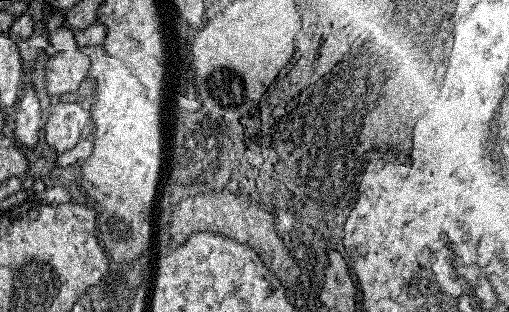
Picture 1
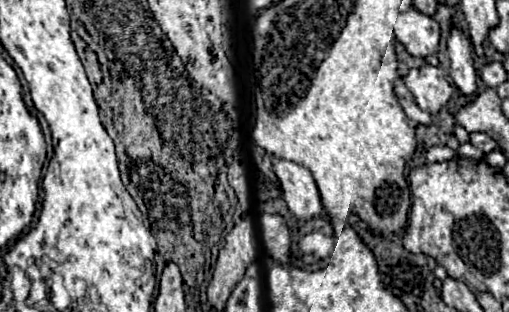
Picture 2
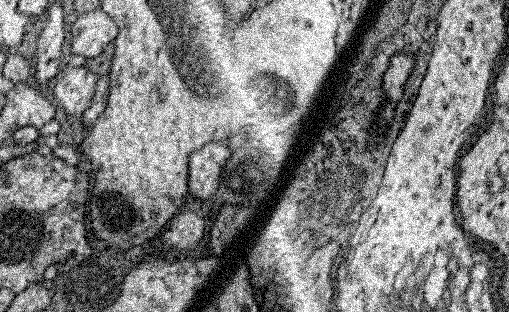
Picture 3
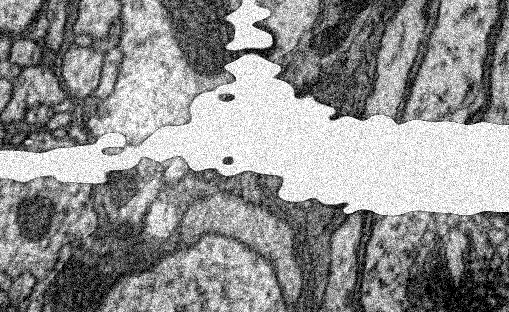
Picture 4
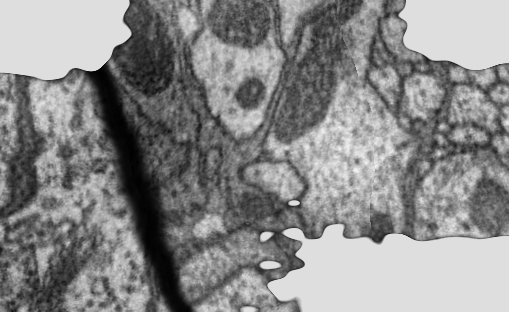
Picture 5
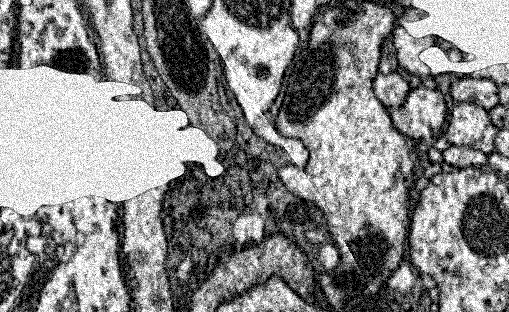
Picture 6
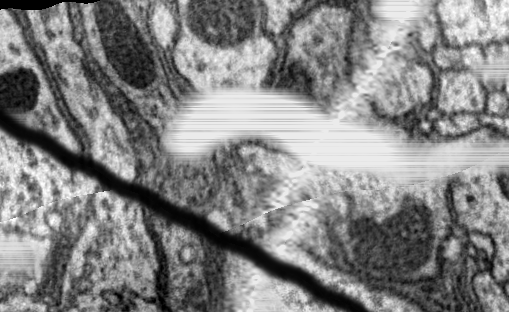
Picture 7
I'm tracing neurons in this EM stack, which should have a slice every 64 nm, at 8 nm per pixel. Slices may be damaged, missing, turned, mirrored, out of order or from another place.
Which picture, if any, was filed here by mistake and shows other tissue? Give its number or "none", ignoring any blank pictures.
none

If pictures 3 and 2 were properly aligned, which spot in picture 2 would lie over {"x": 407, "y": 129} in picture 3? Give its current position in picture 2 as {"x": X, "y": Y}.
{"x": 99, "y": 126}

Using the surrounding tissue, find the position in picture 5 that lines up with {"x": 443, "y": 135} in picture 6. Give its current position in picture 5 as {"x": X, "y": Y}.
{"x": 442, "y": 116}

